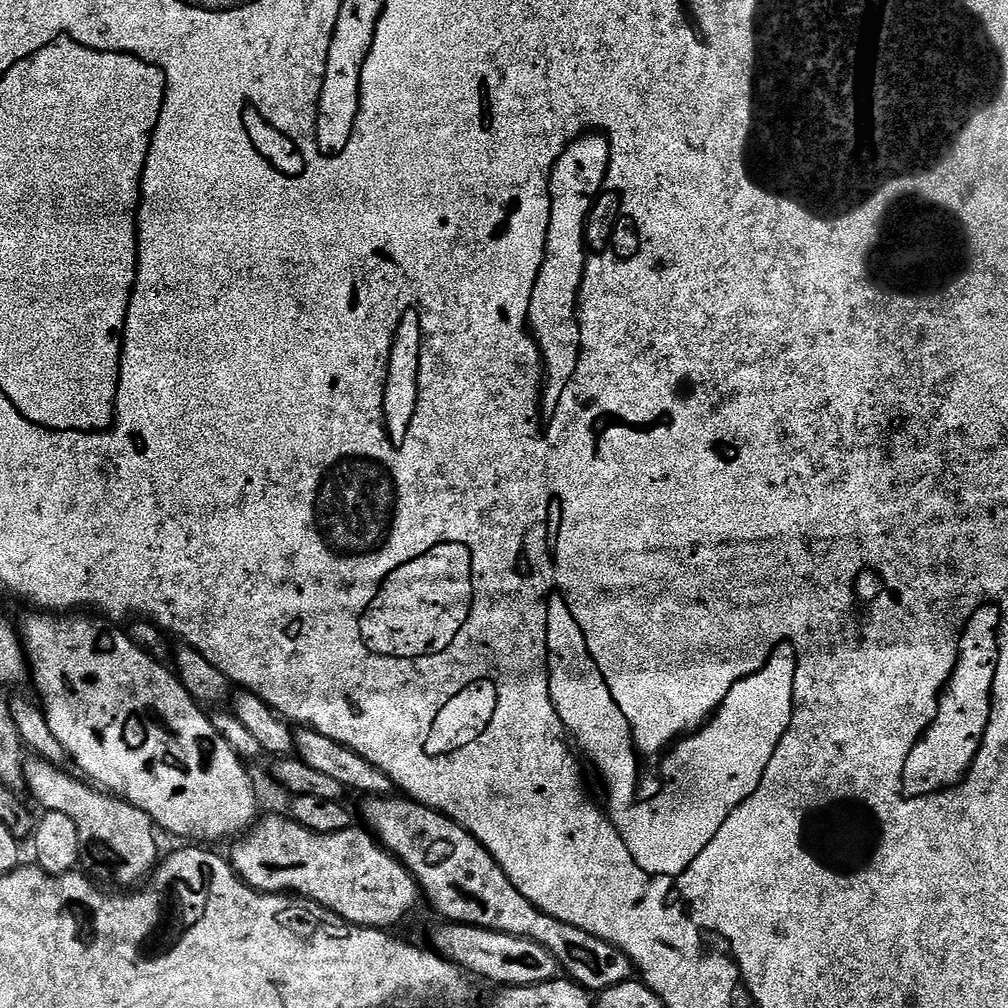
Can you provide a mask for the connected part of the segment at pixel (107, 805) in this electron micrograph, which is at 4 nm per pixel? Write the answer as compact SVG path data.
M32 758L24 765L24 784L44 812L66 814L66 818L71 818L74 826L78 826L80 864L93 881L105 880L108 884L116 884L112 886L120 890L139 885L158 863L158 832L152 819L128 800L121 800L83 779L75 780L64 771L68 770L49 760Z

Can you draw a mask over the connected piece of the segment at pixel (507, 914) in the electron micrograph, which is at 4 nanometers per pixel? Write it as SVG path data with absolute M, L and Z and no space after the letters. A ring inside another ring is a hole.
M368 798L363 802L364 804L364 820L369 824L367 827L374 833L375 839L383 844L385 850L391 852L396 859L405 864L409 870L412 871L412 877L416 879L417 884L420 886L423 899L429 900L438 911L445 917L445 921L453 924L473 924L475 928L485 928L491 932L501 932L502 934L510 934L511 936L521 936L522 938L530 938L534 942L538 942L542 946L546 946L546 950L550 950L550 954L554 954L559 971L563 973L567 979L572 980L575 984L581 984L583 988L588 989L593 994L605 992L607 988L618 986L622 982L633 979L634 969L632 967L632 959L625 954L622 950L618 950L610 942L606 942L602 938L594 938L594 934L586 934L586 930L578 930L578 926L570 926L566 922L562 922L553 916L547 916L539 908L535 908L531 902L528 901L524 895L521 894L510 882L510 878L506 878L506 874L502 870L502 866L498 866L498 862L494 862L494 858L489 852L484 849L482 842L478 842L478 838L474 838L462 826L458 826L448 816L443 816L442 813L434 811L432 808L427 808L421 804L416 803L415 800L407 798L399 798L400 800L392 800L393 798Z

